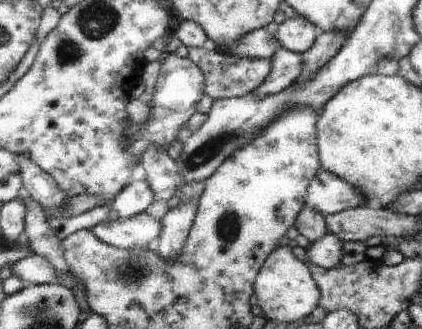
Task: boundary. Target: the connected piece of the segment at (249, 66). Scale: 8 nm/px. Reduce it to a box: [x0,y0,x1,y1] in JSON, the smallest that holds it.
[188,46,272,100]

